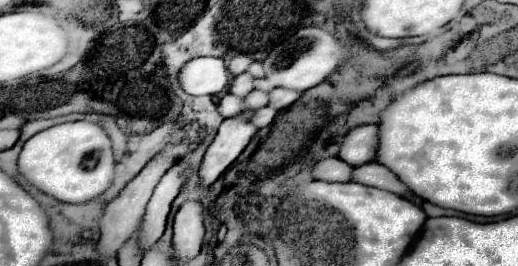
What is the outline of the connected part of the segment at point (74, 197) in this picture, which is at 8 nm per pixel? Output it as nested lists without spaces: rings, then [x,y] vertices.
[[[65,122],[51,126],[43,132],[31,136],[21,154],[19,170],[21,174],[37,186],[41,192],[71,204],[83,204],[97,200],[113,182],[113,146],[105,130],[95,122]]]

